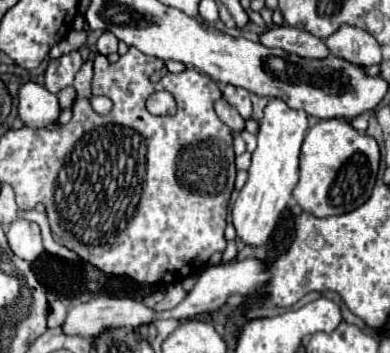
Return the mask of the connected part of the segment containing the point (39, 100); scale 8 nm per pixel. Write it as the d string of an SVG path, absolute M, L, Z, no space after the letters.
M26 82L18 92L18 116L28 128L44 128L58 120L58 98L44 86Z

